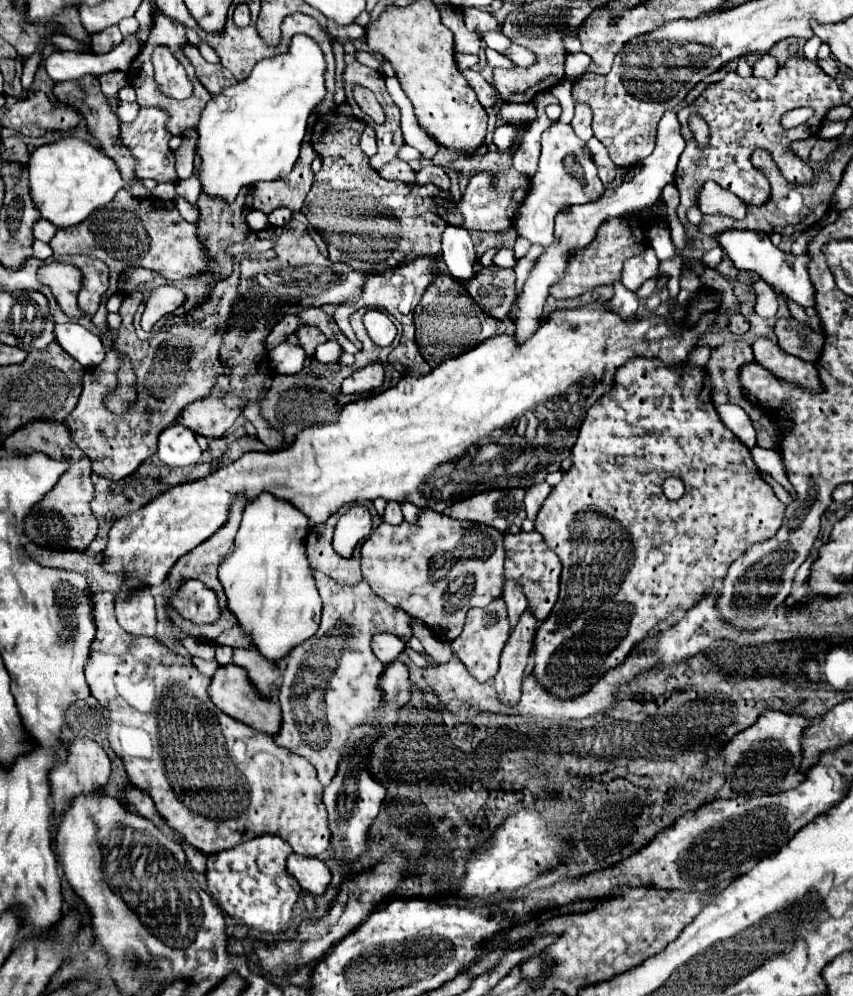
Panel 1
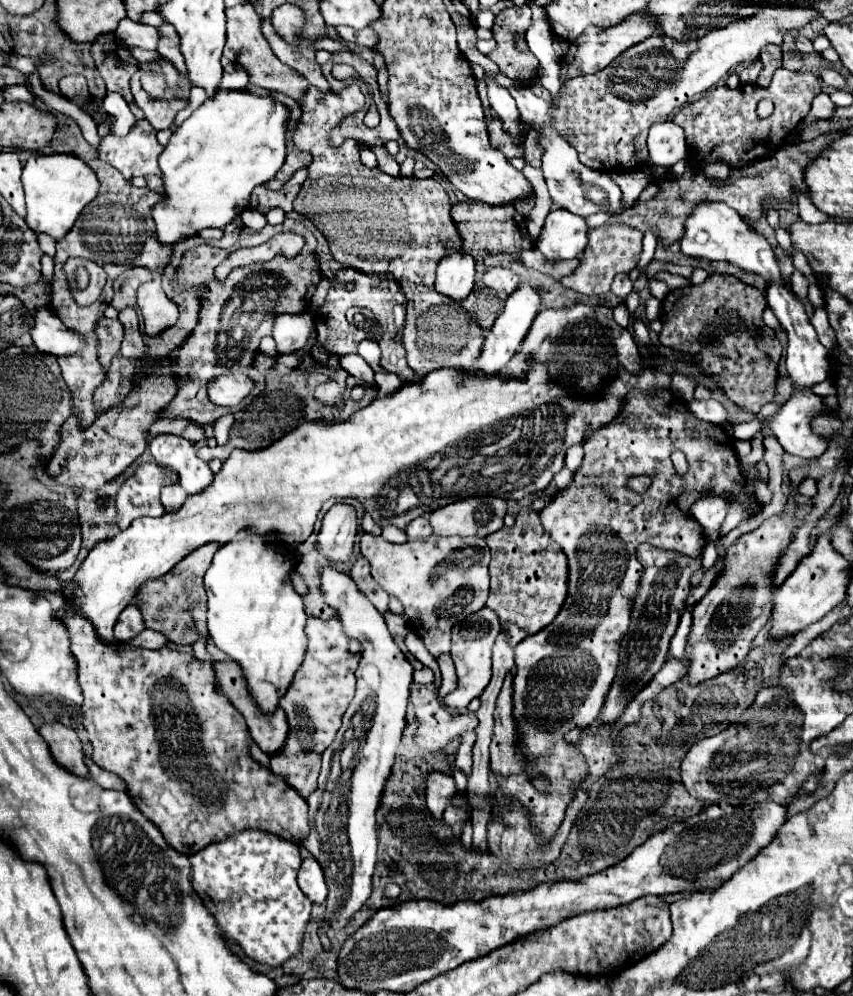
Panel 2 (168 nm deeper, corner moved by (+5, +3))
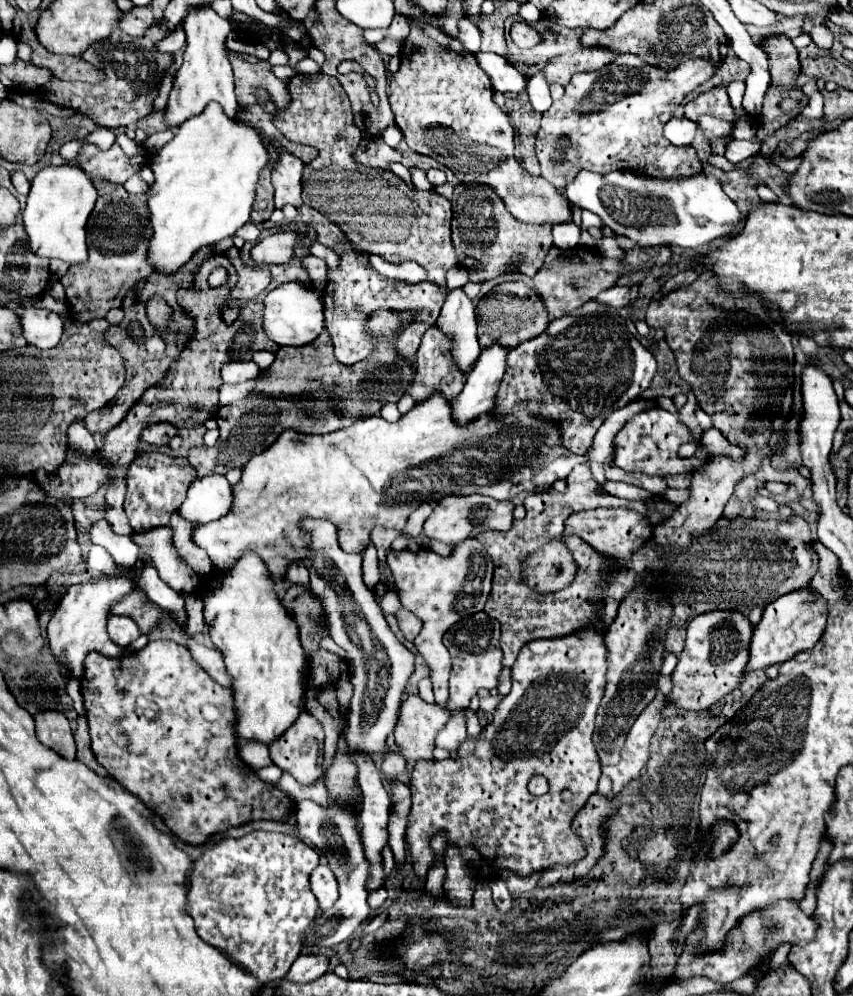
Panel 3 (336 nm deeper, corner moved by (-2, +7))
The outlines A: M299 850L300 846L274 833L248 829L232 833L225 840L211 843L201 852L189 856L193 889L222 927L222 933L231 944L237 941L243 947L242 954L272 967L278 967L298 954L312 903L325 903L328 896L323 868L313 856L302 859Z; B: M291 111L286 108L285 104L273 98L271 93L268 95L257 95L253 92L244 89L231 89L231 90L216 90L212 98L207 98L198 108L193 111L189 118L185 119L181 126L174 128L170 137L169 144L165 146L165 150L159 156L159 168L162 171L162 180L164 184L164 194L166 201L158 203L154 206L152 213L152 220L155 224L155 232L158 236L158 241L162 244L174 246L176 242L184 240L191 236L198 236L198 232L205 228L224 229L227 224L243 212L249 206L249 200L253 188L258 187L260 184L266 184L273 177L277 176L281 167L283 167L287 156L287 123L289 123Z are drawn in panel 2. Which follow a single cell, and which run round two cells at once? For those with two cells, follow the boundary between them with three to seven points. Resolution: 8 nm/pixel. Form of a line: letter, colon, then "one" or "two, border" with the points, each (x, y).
A: two, border (302, 859), (295, 880), (300, 890), (312, 902)
B: one

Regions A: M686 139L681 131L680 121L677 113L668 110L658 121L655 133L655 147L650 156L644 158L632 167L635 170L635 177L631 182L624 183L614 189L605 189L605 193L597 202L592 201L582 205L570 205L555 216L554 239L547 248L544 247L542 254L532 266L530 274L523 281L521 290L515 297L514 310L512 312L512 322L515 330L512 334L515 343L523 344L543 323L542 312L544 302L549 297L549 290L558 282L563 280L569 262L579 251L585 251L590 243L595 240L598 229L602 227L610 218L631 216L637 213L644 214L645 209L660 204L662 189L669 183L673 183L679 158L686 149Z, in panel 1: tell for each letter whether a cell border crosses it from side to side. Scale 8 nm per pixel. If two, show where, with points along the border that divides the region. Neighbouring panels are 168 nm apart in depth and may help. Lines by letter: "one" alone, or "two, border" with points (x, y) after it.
A: one

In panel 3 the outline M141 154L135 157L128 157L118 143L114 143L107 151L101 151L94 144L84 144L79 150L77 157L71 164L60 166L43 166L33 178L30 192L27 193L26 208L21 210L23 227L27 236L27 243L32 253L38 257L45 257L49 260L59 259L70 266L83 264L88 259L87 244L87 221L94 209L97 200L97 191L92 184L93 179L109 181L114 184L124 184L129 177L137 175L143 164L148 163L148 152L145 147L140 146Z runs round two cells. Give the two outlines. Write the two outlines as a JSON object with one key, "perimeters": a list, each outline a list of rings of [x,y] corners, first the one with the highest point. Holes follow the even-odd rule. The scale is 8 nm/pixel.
{"perimeters":[[[[114,143],[107,151],[101,151],[94,144],[84,144],[74,160],[88,175],[89,180],[99,179],[114,184],[124,184],[129,177],[137,175],[143,164],[148,163],[148,152],[140,146],[141,154],[128,157],[118,143]]],[[[71,164],[43,166],[33,178],[27,193],[26,208],[21,210],[27,243],[32,253],[49,260],[59,259],[70,266],[83,264],[88,259],[87,221],[97,200],[97,191],[88,175],[80,167]]]]}

